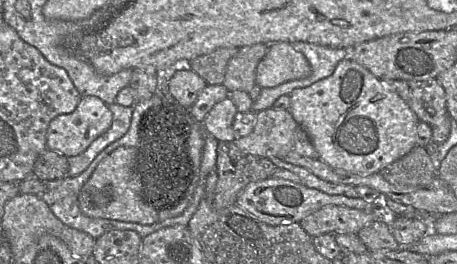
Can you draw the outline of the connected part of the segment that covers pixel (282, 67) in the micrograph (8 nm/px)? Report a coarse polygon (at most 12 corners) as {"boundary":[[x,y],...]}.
{"boundary":[[287,42],[268,46],[255,83],[274,88],[306,78],[306,57]]}

